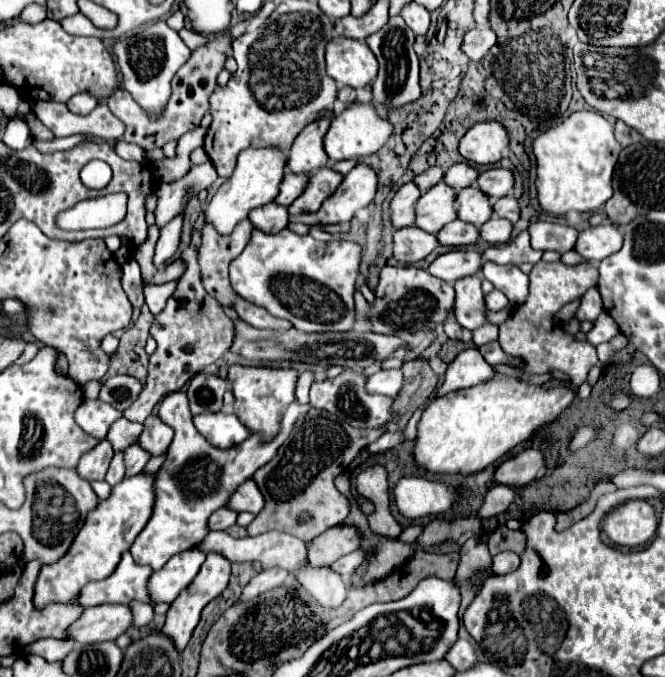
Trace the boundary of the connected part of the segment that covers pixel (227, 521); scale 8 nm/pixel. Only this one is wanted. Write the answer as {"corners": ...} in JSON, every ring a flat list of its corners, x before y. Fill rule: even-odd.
{"corners":[[222,507,222,509,214,511,214,515,208,519,208,529,210,531,224,531,236,523,236,517,238,515,234,515,234,511,230,511,228,507]]}

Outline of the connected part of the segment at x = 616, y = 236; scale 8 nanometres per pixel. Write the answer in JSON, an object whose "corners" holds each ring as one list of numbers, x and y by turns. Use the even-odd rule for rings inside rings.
{"corners":[[608,221,606,225,588,227,578,235,576,251,588,261,602,261,622,247,622,229]]}

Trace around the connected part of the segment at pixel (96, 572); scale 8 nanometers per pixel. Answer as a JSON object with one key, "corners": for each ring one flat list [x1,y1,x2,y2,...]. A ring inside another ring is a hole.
{"corners":[[134,475,122,479,108,499,100,501,86,517,86,523,74,537,70,549,62,559,50,565,42,565,34,587,34,607,46,607,50,603,76,603,80,589,90,581,106,579,114,573,124,551,130,549,136,535,144,529,152,515,154,505,154,475]]}

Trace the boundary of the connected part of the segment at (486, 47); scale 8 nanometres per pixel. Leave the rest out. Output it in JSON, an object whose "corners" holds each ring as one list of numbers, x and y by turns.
{"corners":[[474,27,464,35,462,51,468,55,470,61,478,61,490,51,490,47,496,43,496,33,490,27]]}

